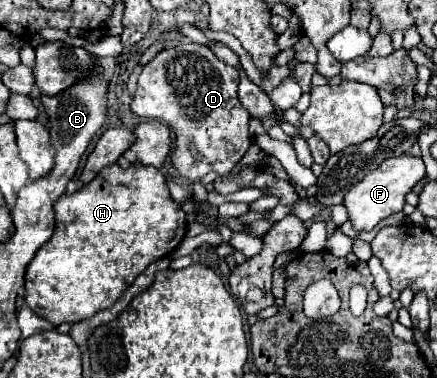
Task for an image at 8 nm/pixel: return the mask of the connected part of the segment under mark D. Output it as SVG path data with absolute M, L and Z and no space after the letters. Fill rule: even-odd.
M183 39L177 47L161 51L143 67L137 91L131 101L131 111L139 117L157 119L171 127L175 133L171 163L185 179L195 181L215 171L221 175L215 181L215 189L259 187L271 195L279 195L281 203L293 203L299 199L299 195L291 183L269 173L245 169L237 177L227 177L227 173L241 161L241 157L247 153L247 147L251 145L251 115L237 99L237 85L239 73L235 67L219 61L207 45Z

